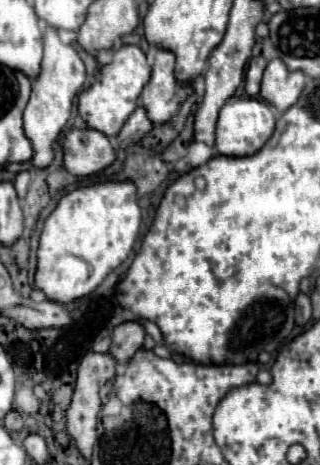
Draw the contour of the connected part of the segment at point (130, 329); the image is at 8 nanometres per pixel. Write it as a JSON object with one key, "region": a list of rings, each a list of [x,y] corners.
{"region":[[[125,322],[113,330],[113,336],[111,336],[113,346],[109,354],[119,364],[127,364],[133,358],[133,354],[141,348],[143,338],[145,338],[145,330],[137,322]]]}

